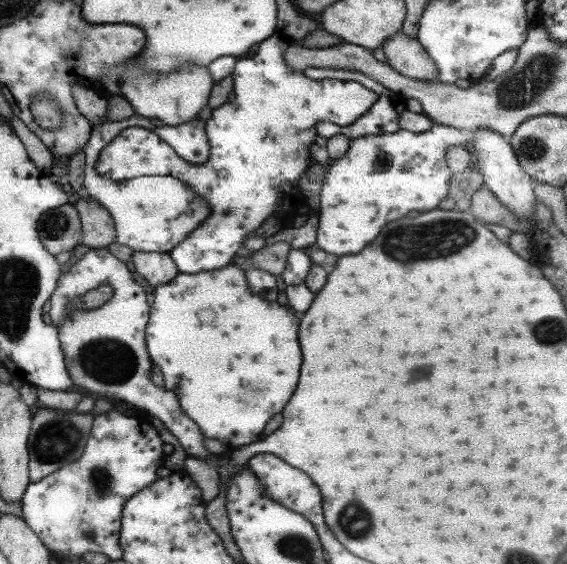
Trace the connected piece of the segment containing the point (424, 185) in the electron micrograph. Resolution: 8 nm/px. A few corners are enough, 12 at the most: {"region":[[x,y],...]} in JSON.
{"region":[[433,124],[351,139],[320,191],[316,245],[358,254],[386,222],[448,196]]}

